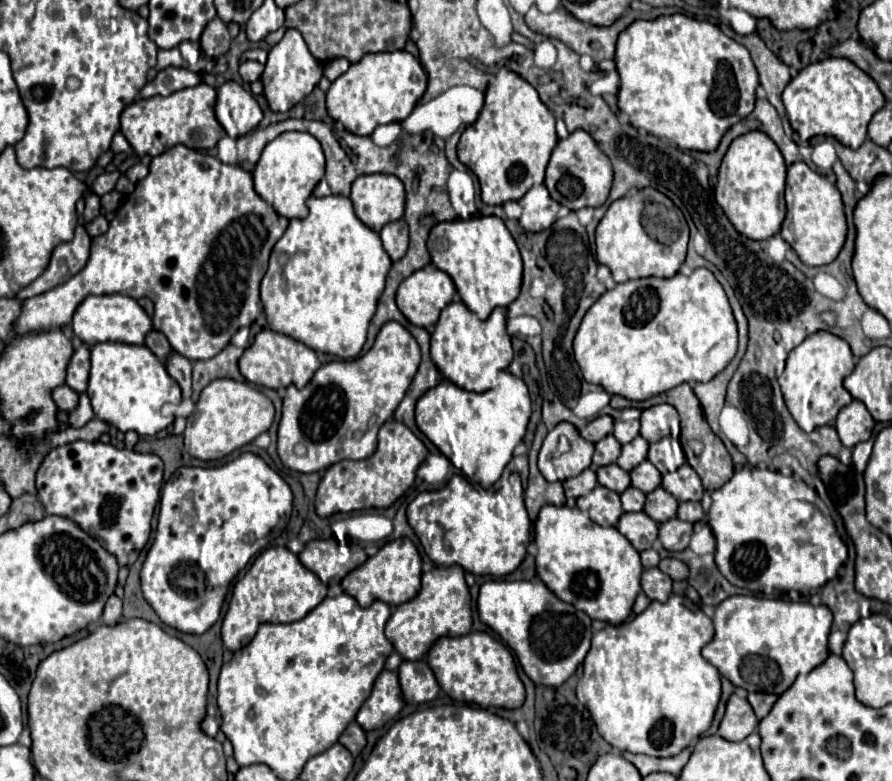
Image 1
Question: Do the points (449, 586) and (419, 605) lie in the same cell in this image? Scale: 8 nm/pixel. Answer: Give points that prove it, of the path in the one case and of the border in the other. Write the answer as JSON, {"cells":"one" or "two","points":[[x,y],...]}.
{"cells":"one","points":[[424,608]]}

